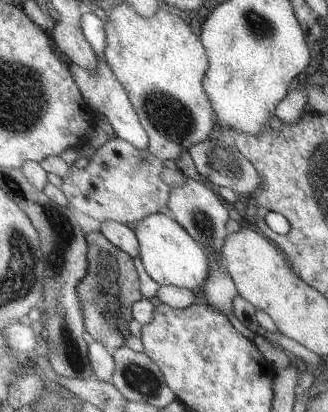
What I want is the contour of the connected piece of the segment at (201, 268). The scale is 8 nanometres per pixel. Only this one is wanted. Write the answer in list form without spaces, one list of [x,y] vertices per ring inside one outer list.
[[[154,213],[137,223],[133,229],[139,244],[138,257],[148,276],[156,284],[172,285],[198,291],[209,272],[209,262],[201,245],[179,225],[162,213]]]

